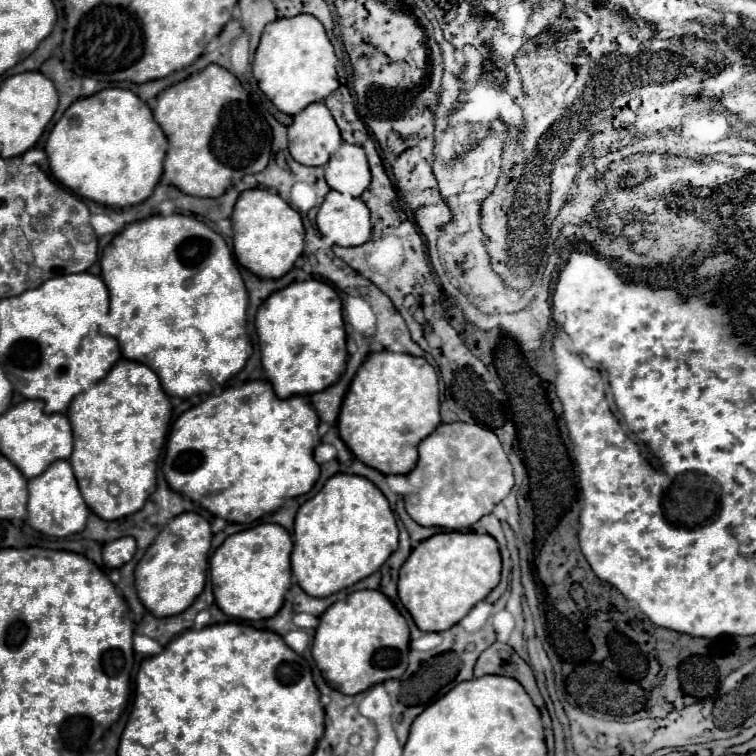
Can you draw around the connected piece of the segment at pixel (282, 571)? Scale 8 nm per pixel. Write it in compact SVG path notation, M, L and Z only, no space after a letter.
M256 524L228 536L210 558L210 582L218 608L240 620L272 618L292 584L292 538L280 524Z

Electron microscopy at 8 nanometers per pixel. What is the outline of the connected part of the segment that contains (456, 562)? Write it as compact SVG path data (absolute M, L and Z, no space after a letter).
M440 532L420 542L402 564L398 596L420 630L442 632L458 624L476 602L498 586L500 568L498 542L490 534Z

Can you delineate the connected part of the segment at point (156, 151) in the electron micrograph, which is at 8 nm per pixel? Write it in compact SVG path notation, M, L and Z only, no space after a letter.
M106 88L94 96L76 100L64 116L54 124L46 140L46 154L50 170L60 184L70 188L76 196L104 206L136 206L142 204L156 188L162 176L162 162L168 142L160 126L152 118L152 110L134 92L124 88Z

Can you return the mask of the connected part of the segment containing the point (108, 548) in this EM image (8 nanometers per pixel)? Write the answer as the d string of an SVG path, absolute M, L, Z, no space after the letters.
M126 536L126 538L118 538L114 542L108 542L104 544L102 548L102 560L104 560L104 566L106 568L120 568L124 566L126 562L132 560L136 552L136 542L134 538Z

